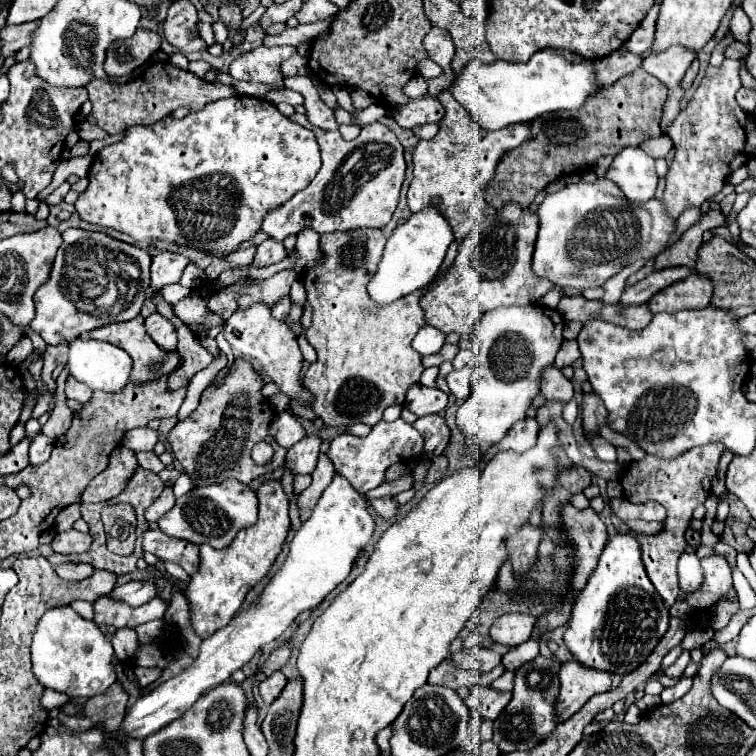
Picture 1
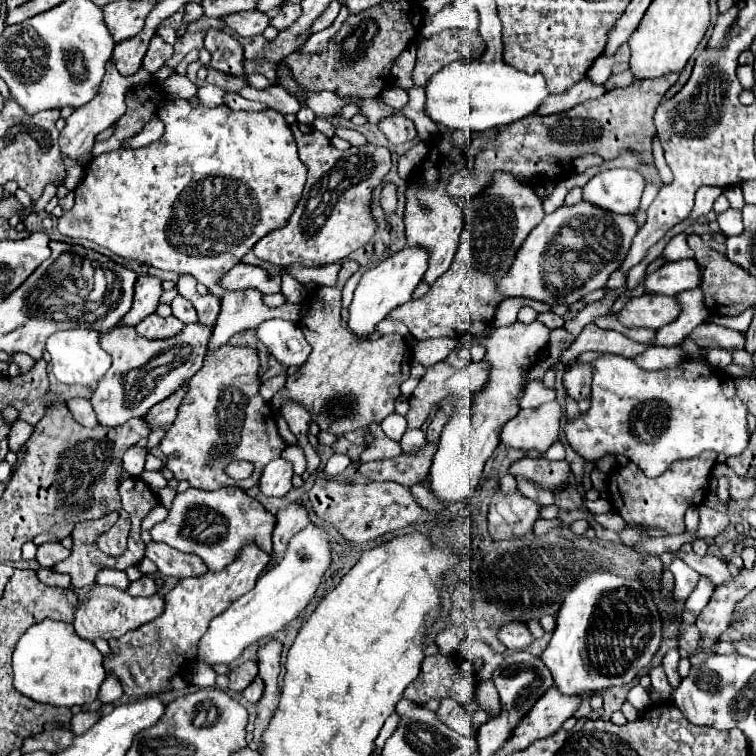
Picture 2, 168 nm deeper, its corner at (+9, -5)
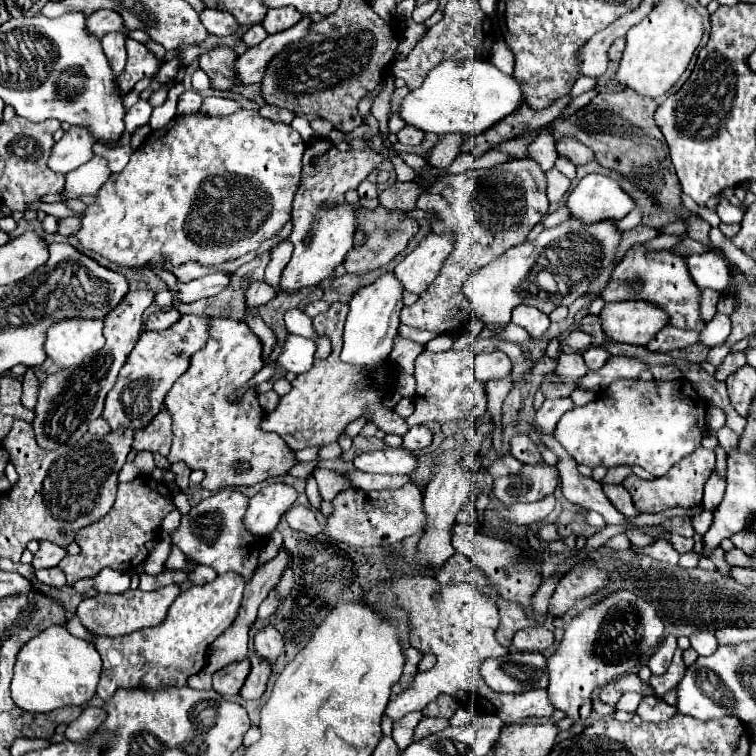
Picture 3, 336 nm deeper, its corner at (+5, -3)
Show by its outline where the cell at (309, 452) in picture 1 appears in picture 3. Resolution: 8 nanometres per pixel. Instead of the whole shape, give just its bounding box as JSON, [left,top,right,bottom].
[245,482,297,536]

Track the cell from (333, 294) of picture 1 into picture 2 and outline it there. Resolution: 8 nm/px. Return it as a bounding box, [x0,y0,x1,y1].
[269,260,411,436]

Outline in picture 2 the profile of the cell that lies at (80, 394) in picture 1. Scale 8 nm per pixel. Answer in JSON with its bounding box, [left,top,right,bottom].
[67,398,99,428]

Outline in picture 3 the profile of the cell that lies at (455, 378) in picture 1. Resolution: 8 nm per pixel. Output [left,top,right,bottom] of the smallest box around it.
[473,350,513,382]

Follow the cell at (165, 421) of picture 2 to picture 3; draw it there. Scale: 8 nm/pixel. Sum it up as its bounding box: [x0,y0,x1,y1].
[133,408,173,456]

